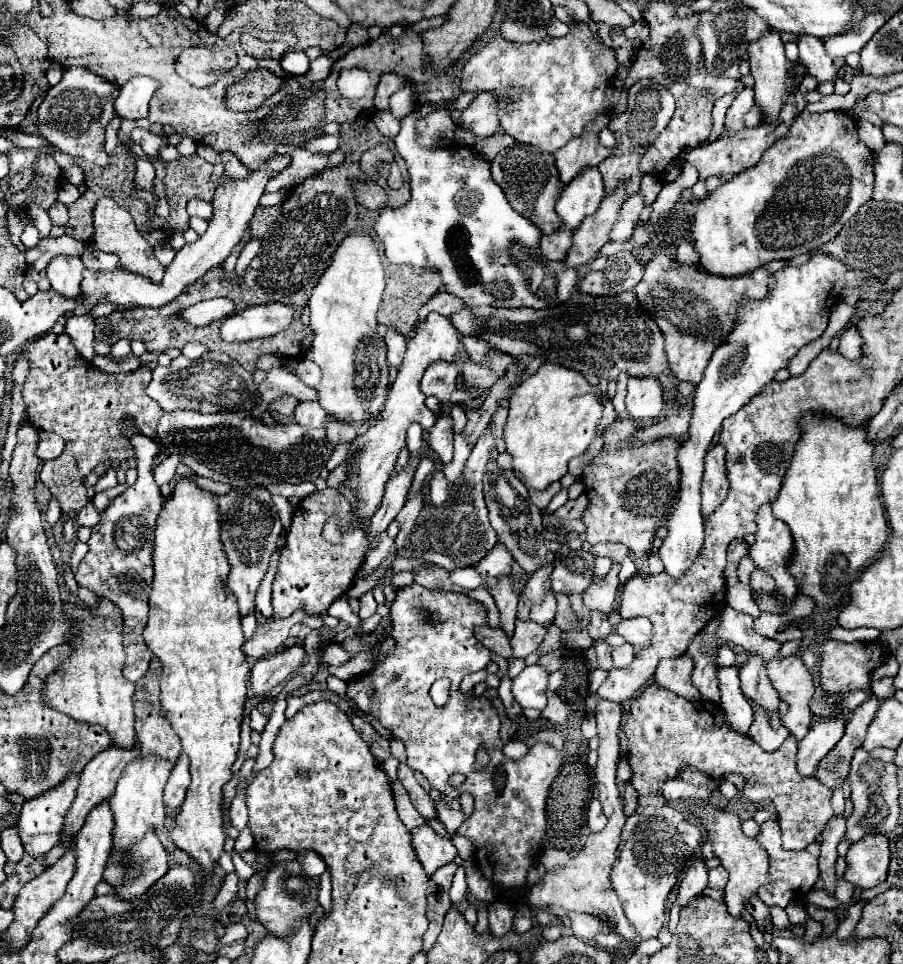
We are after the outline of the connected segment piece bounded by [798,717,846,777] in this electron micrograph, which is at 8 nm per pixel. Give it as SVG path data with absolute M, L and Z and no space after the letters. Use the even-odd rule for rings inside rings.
M832 717L816 721L808 735L798 743L798 771L806 777L814 775L818 761L840 741L844 735L846 719Z

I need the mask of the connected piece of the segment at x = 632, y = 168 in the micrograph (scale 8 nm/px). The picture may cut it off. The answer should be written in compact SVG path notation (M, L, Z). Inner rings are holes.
M646 79L634 83L634 87L628 93L628 111L624 115L612 119L612 125L608 127L610 131L620 133L620 145L612 151L610 157L606 157L606 161L602 161L598 165L598 169L604 177L606 193L610 193L610 189L614 189L614 185L618 185L618 181L626 181L626 193L628 195L638 193L640 179L642 179L638 163L640 163L646 147L668 125L672 115L674 115L674 97L668 93L666 87L658 85L656 81L646 81ZM640 151L642 151L642 155L640 155Z

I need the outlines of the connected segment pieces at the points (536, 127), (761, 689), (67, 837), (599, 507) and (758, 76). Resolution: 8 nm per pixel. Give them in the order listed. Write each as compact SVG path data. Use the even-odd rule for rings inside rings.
M578 21L578 23L572 23L570 33L560 39L546 37L546 41L512 43L512 41L506 41L502 35L492 37L490 41L480 45L478 51L462 67L460 89L464 93L484 93L484 89L492 91L500 105L498 115L500 115L502 131L522 143L530 143L546 153L554 153L556 149L564 147L572 137L582 135L590 119L610 109L608 99L604 97L604 91L608 89L616 69L618 65L616 65L614 53L608 47L604 47L598 35L592 35L588 23Z
M750 657L738 669L738 677L740 677L742 693L770 715L770 725L776 729L780 725L780 717L778 717L780 697L778 691L772 687L770 679L766 677L764 661L760 657Z
M138 745L132 747L132 749L118 749L118 747L110 747L106 749L104 753L98 753L86 767L84 771L80 773L80 785L78 785L78 791L76 791L76 799L70 807L70 811L66 813L66 821L64 821L64 827L62 827L62 833L60 833L60 843L68 843L76 837L76 833L82 829L86 817L88 817L88 811L94 809L94 805L100 805L102 801L108 801L112 795L114 795L114 785L118 783L124 767L128 765L130 759L134 759L136 755L140 753Z
M632 419L614 421L602 435L602 457L582 471L582 483L588 495L588 509L582 515L586 539L594 545L614 541L626 545L636 557L646 557L654 531L666 525L666 513L674 509L680 493L680 467L676 461L678 441L662 437L648 443L630 443L640 426Z
M768 29L760 41L754 41L748 49L752 77L756 79L754 93L756 105L766 115L766 123L778 119L782 109L782 95L786 91L786 73L790 69L790 61L784 53L784 43L780 33Z

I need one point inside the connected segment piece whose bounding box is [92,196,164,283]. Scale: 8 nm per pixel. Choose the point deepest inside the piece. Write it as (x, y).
(116, 233)

